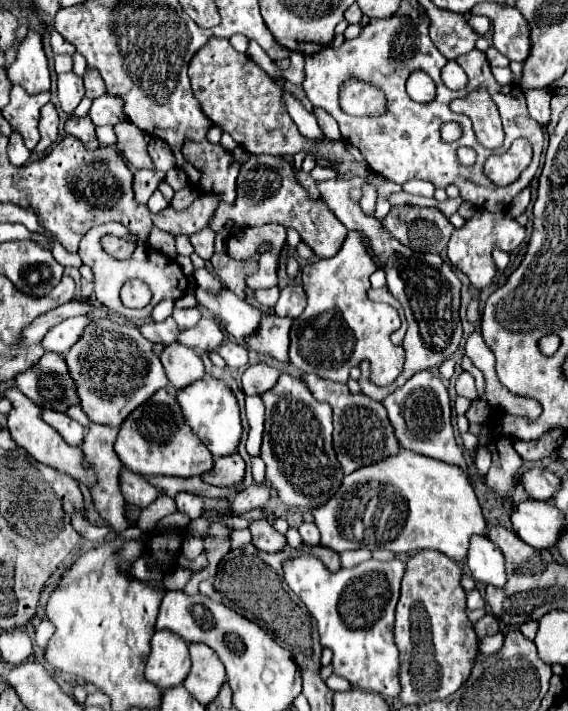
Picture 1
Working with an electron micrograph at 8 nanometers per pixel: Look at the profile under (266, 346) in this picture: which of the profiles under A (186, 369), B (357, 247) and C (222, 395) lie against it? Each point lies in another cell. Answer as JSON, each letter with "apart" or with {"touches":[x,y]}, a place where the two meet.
{"A":"apart","B":{"touches":[289,341]},"C":"apart"}

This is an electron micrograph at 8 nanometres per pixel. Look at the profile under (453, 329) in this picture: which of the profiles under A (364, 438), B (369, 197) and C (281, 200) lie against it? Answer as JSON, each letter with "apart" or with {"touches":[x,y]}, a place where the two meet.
{"A":{"touches":[370,397]},"B":{"touches":[363,211]},"C":{"touches":[334,214]}}

